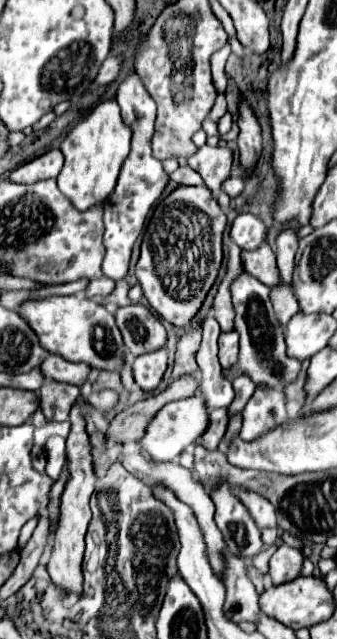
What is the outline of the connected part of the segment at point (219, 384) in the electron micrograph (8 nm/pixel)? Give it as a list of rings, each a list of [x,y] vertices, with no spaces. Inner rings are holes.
[[[211,314],[205,322],[203,322],[203,344],[201,350],[197,352],[197,364],[201,368],[201,378],[203,378],[203,396],[207,398],[209,408],[229,408],[235,392],[231,386],[231,380],[225,378],[219,360],[217,360],[217,338],[219,338],[221,330],[219,324],[215,320],[215,316]]]

